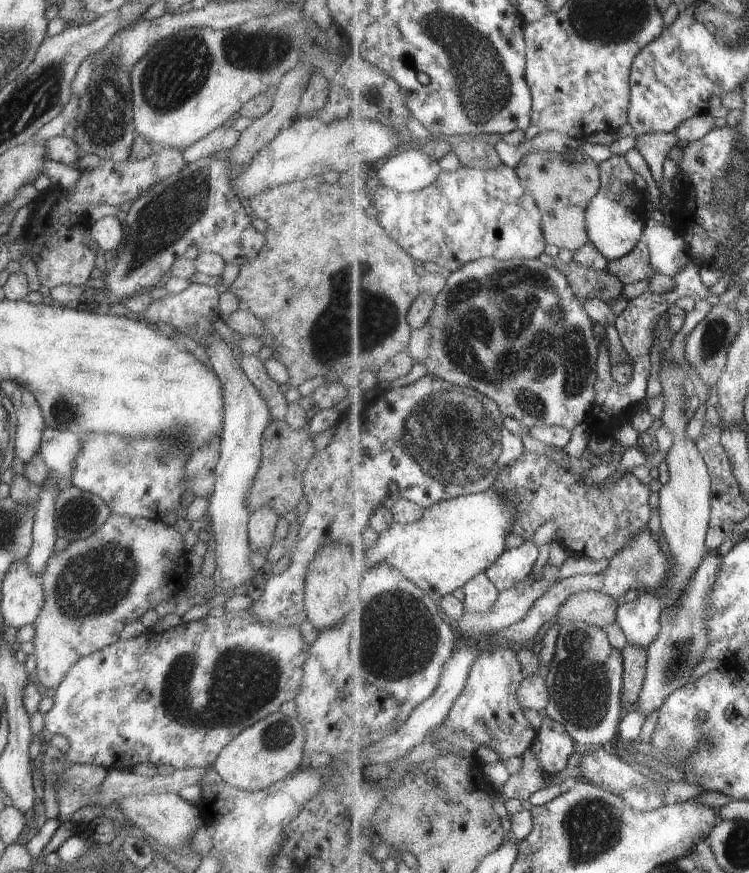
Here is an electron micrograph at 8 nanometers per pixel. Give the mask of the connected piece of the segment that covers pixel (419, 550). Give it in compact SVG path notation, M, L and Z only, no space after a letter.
M493 487L481 493L444 500L428 507L424 518L418 522L396 523L390 530L371 537L368 545L369 565L396 566L432 598L442 600L458 588L465 588L476 576L487 573L506 554L506 542L511 533L516 533L516 522L520 522L520 506L508 490L494 490Z

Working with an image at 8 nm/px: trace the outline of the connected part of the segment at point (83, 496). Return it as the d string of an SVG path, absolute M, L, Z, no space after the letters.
M71 486L64 491L60 491L58 498L56 498L55 527L57 536L66 538L70 543L84 540L94 534L110 518L110 513L110 508L106 506L106 502L100 496Z

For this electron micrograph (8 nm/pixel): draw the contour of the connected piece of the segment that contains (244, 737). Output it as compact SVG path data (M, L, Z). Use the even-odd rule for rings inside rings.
M282 710L276 711L237 734L220 751L212 766L230 786L259 791L302 768L305 740L302 723L297 718L286 716Z

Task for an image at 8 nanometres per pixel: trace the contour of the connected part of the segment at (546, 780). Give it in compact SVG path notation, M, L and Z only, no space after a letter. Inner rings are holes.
M535 755L525 756L524 765L523 770L511 775L510 780L503 786L501 794L505 799L527 801L534 792L550 786L552 776L544 770L542 762Z

